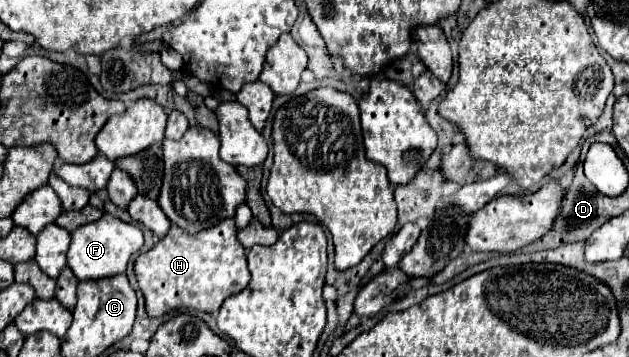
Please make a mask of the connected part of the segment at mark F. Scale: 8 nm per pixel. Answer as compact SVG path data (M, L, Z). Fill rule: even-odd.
M103 213L101 219L81 225L71 233L71 245L67 251L67 265L79 279L97 279L125 273L127 261L143 245L143 231L137 225L125 223L111 213Z

